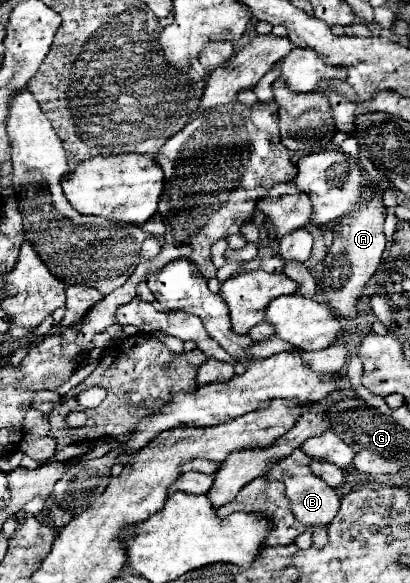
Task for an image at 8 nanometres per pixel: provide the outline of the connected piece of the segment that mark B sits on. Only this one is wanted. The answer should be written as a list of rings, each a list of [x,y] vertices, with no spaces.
[[[296,448],[284,460],[276,462],[266,472],[266,478],[268,480],[282,480],[286,484],[286,498],[292,504],[292,514],[296,516],[296,520],[300,520],[308,528],[312,528],[312,526],[328,526],[332,522],[332,518],[336,516],[336,510],[340,508],[340,496],[336,494],[334,488],[330,488],[324,480],[320,480],[318,476],[314,476],[310,472],[310,458],[300,448]]]

